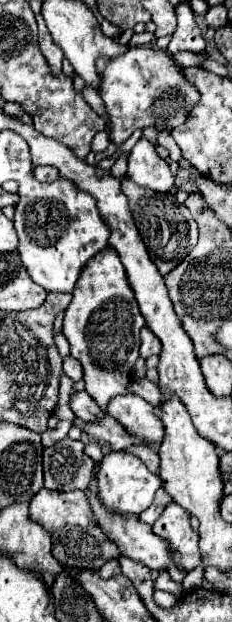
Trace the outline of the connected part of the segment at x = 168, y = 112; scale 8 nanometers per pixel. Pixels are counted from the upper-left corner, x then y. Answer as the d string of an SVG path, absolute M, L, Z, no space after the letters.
M131 47L127 53L115 59L99 59L97 71L101 75L101 97L105 101L113 133L113 143L123 143L131 137L135 129L145 129L157 125L155 107L159 105L159 131L173 131L187 121L187 111L199 101L199 91L195 85L187 83L183 67L173 61L165 51L151 47Z

